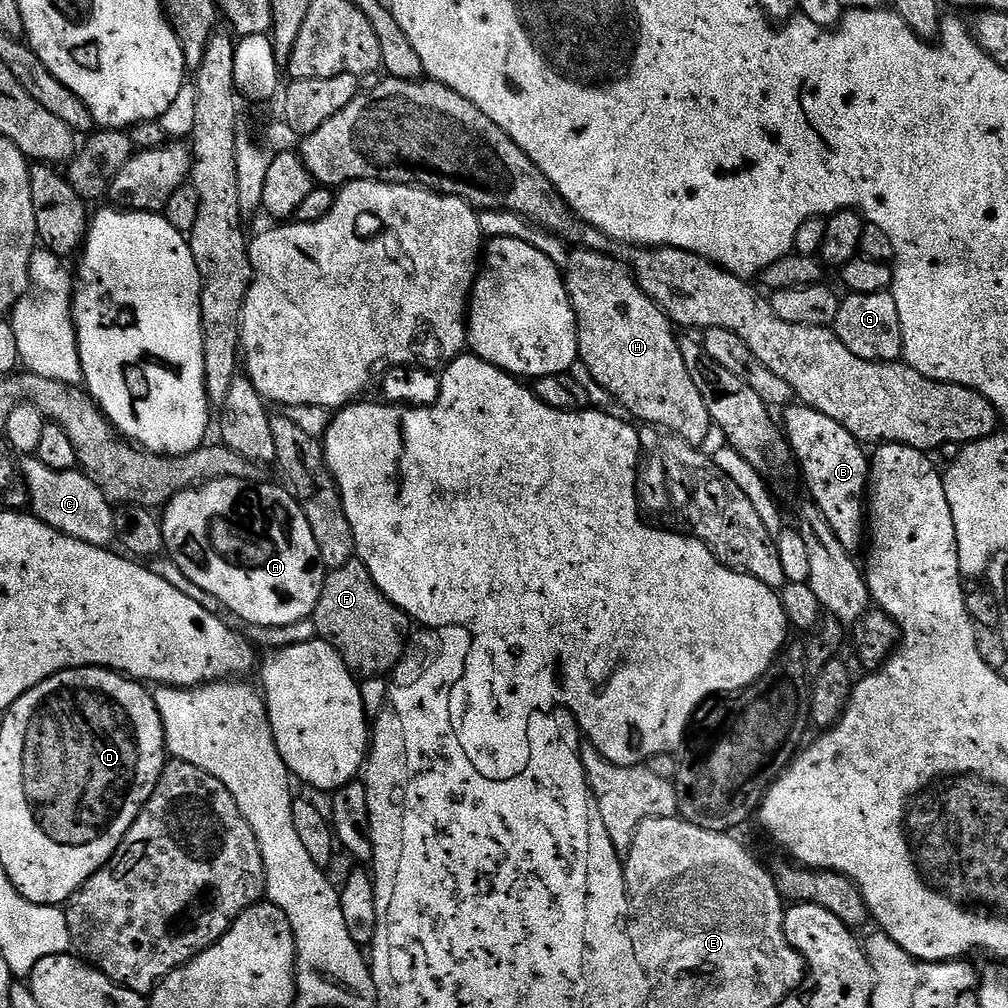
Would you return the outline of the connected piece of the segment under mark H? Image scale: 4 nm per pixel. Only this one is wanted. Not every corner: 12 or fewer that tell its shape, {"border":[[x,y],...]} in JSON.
{"border":[[623,259],[566,269],[579,359],[645,425],[714,425],[672,321]]}

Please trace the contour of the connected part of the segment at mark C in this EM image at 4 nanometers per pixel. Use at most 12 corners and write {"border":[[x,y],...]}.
{"border":[[24,458],[31,515],[90,546],[116,540],[112,501],[83,471]]}

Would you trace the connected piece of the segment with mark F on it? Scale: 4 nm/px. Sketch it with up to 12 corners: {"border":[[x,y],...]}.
{"border":[[348,563],[310,619],[353,676],[387,677],[413,621]]}

